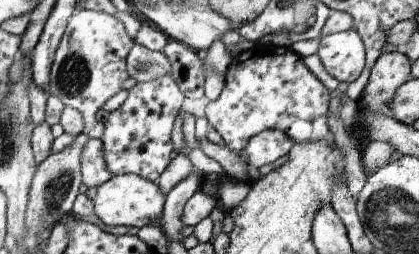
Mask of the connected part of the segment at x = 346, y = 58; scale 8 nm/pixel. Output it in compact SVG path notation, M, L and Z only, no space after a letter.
M353 31L325 36L317 55L325 70L337 82L355 82L366 66L366 50L361 37Z

